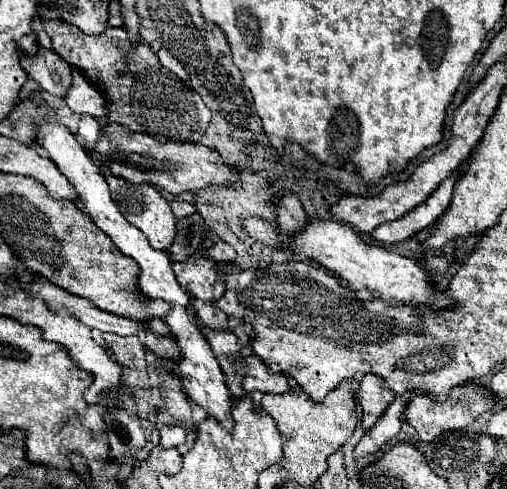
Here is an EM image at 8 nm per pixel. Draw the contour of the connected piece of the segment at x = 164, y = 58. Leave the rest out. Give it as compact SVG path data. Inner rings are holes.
M160 49L158 51L158 59L160 59L160 63L166 67L166 69L170 69L174 75L178 75L182 81L188 81L188 73L186 73L186 69L166 51L166 49Z

